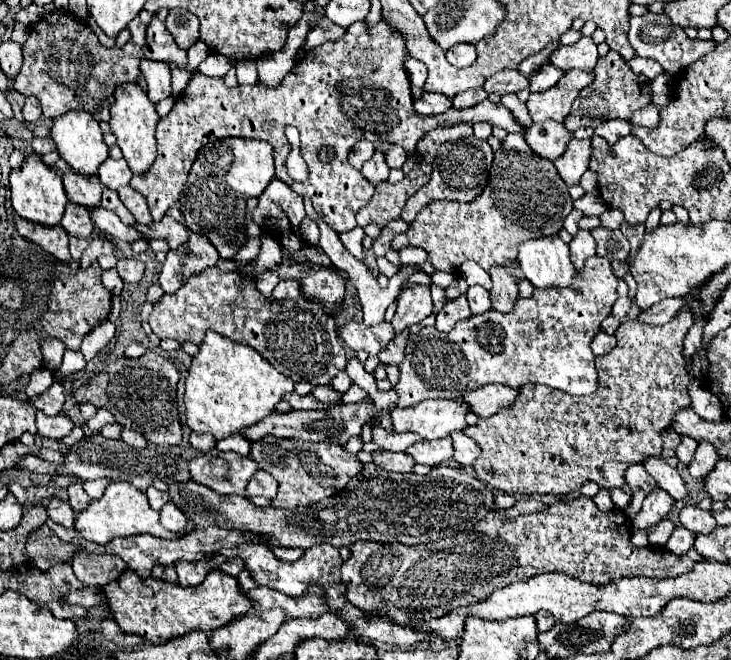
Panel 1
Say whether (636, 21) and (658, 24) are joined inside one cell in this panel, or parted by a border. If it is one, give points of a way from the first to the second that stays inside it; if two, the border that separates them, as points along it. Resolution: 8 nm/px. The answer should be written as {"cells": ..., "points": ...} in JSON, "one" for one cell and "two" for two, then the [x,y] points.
{"cells":"one","points":[[648,19]]}

